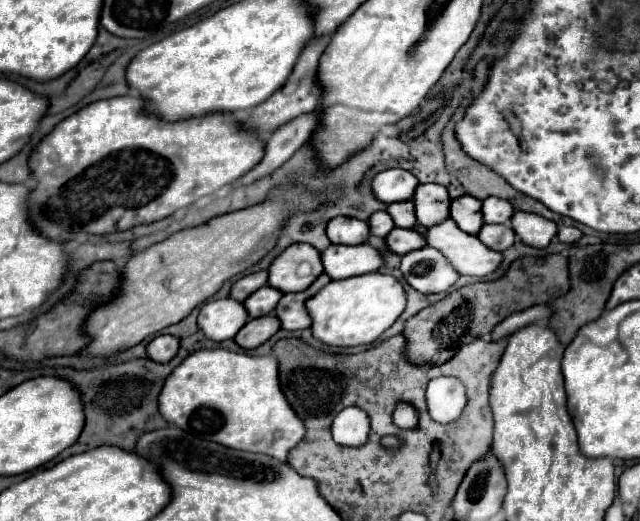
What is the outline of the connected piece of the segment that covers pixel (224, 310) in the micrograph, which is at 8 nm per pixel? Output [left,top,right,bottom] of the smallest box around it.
[197,299,247,341]

